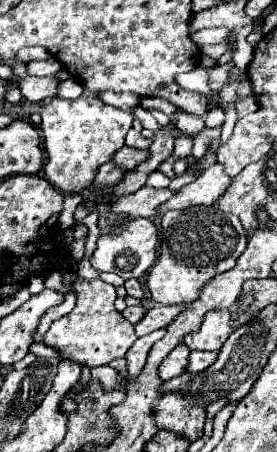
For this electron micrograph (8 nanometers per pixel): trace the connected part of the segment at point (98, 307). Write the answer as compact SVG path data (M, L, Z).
M73 278L73 288L77 290L77 306L67 316L51 324L45 336L45 344L55 348L61 360L73 360L81 368L93 368L109 364L117 358L125 358L129 346L133 346L137 336L133 334L133 324L127 322L119 312L115 312L115 286L103 280Z

